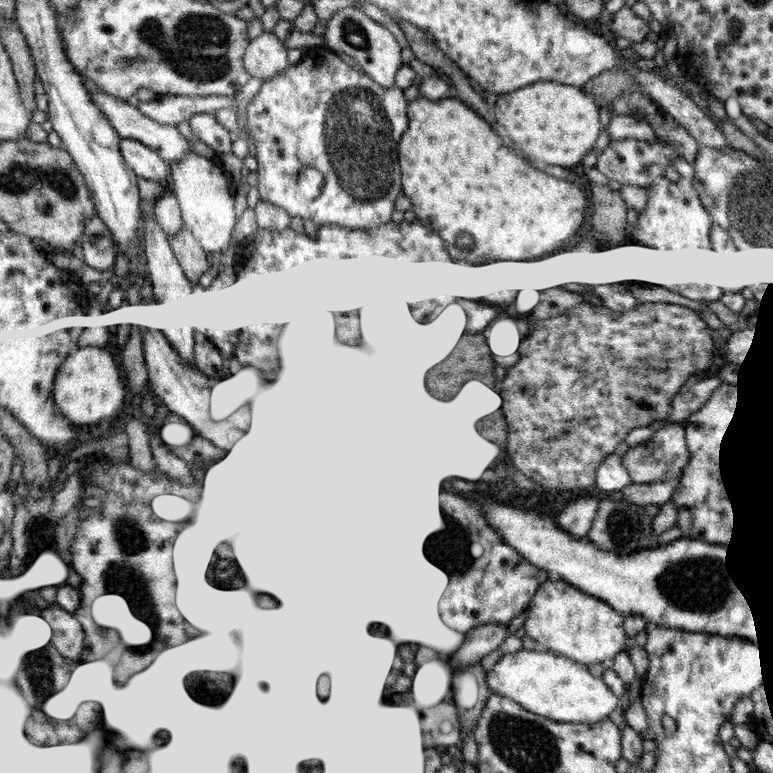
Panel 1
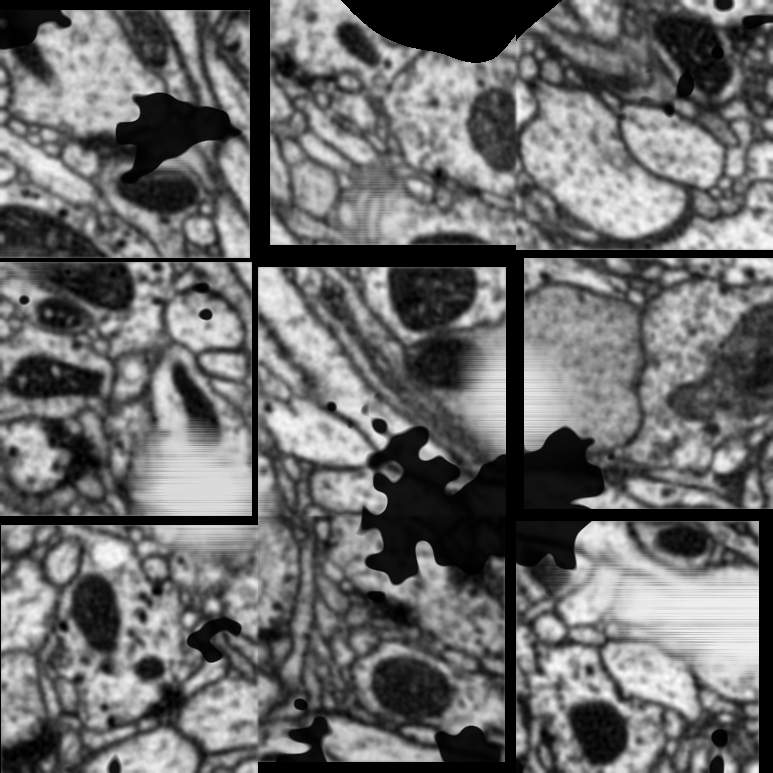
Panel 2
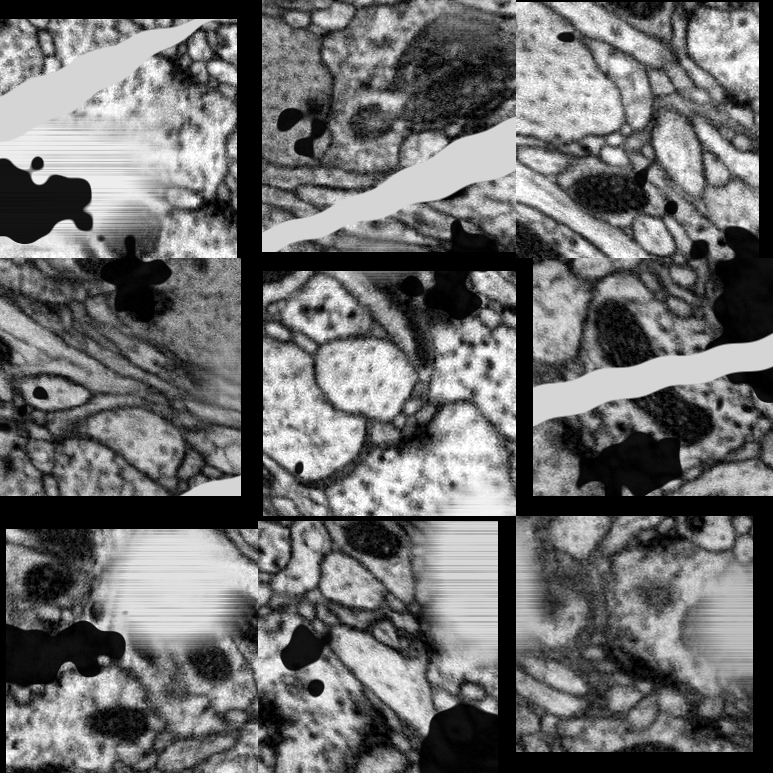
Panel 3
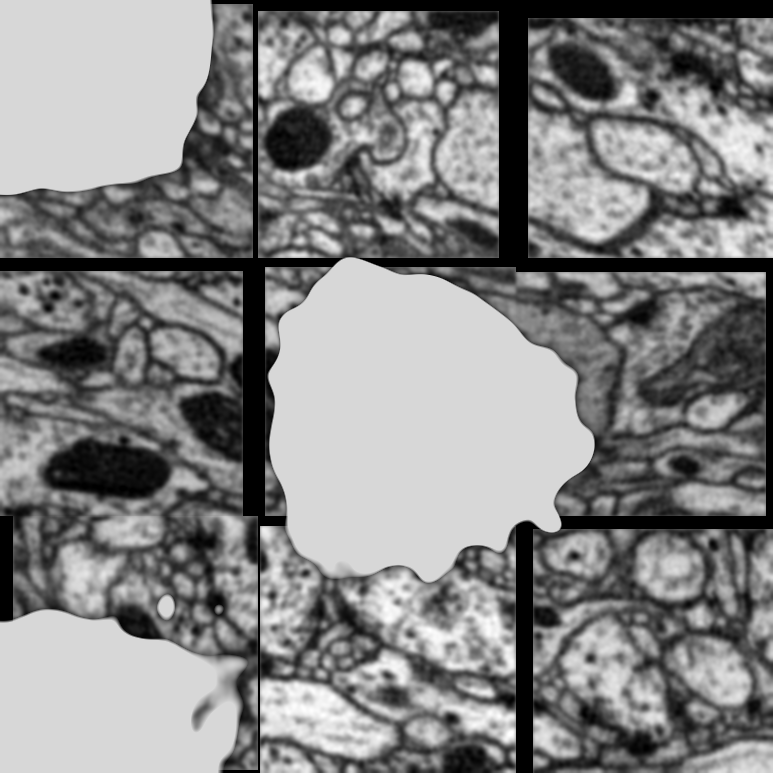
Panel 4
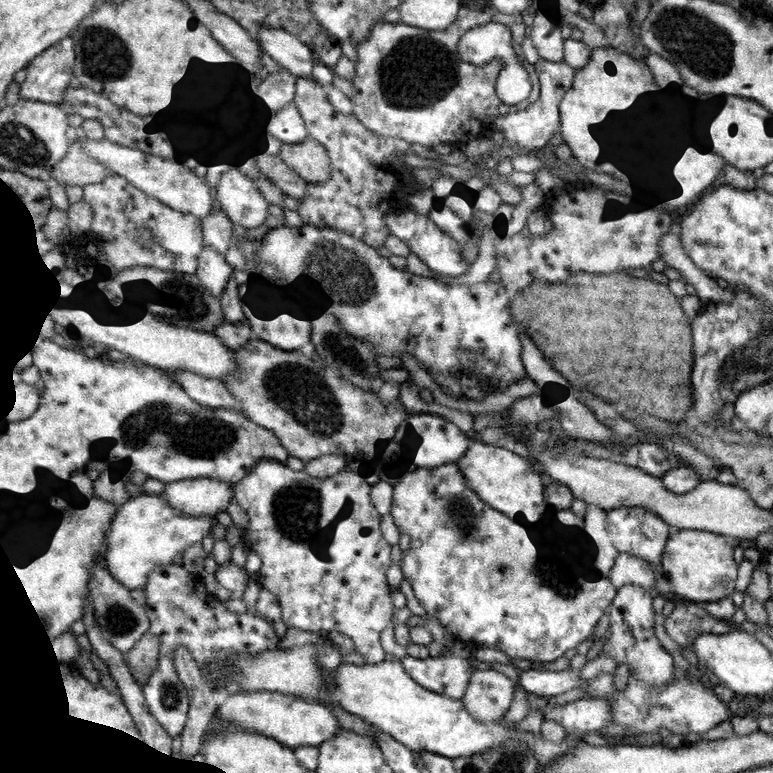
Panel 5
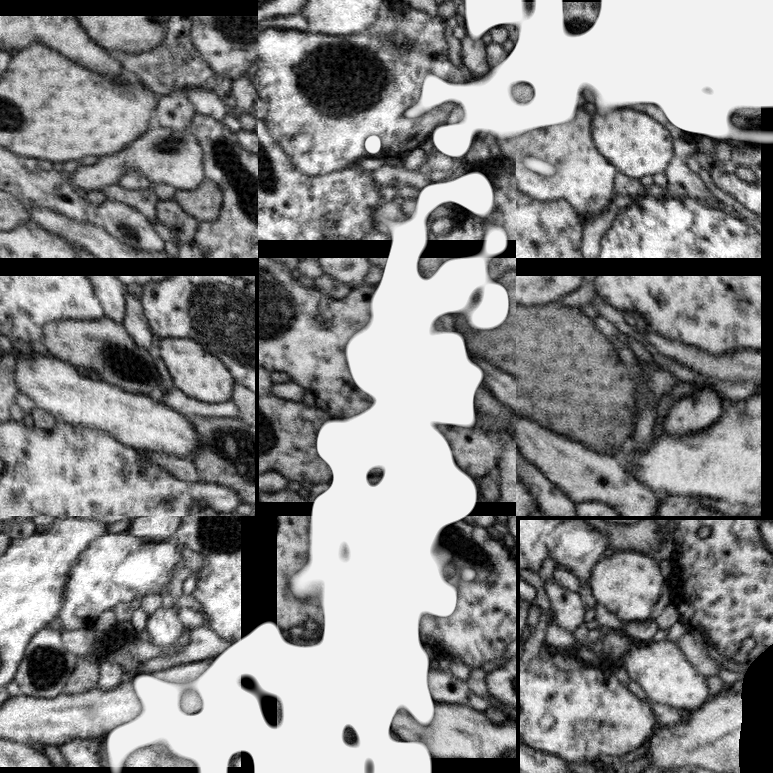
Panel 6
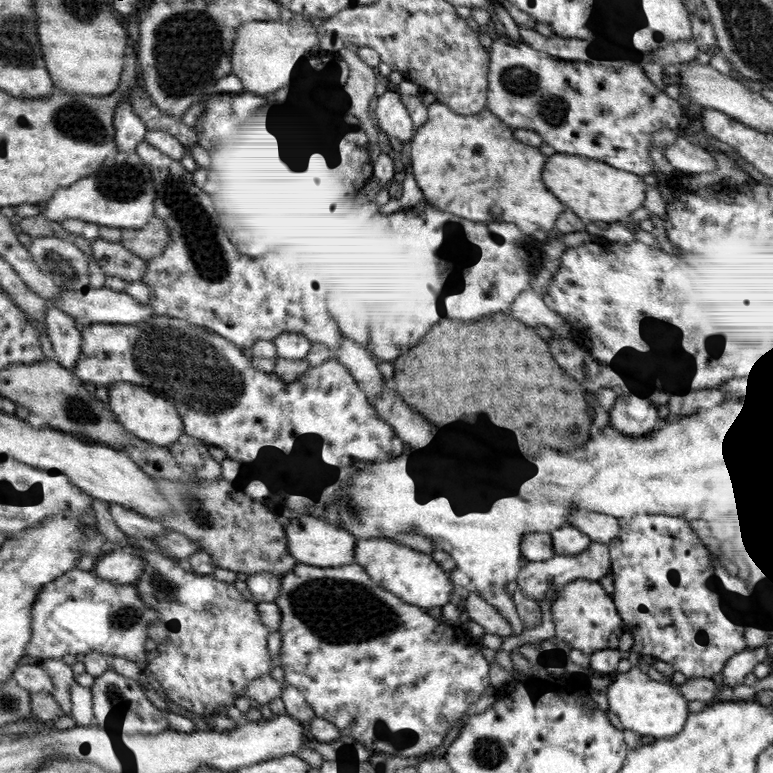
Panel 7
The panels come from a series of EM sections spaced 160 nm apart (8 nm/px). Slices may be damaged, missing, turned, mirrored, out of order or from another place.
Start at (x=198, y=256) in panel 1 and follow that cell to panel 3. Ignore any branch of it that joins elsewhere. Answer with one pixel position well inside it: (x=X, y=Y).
(x=738, y=210)

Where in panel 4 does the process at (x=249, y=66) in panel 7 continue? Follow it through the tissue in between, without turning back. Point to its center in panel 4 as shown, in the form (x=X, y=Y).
(x=309, y=81)

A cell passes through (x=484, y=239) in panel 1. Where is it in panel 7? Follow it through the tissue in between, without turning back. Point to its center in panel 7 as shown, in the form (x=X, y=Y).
(x=470, y=164)

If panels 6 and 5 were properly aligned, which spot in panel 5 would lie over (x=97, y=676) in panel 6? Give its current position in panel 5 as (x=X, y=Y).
(x=175, y=634)

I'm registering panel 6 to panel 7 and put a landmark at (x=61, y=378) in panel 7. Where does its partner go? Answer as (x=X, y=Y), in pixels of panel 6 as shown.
(x=127, y=338)

